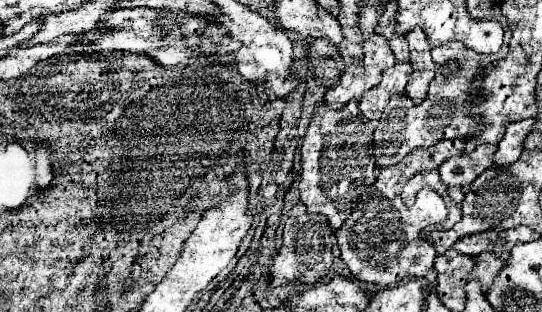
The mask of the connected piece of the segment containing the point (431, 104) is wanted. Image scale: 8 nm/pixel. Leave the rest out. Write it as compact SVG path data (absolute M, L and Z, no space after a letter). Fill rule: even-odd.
M505 21L505 45L501 47L501 51L493 53L493 55L479 55L473 49L465 47L459 41L453 43L445 43L441 47L431 49L433 61L437 65L447 63L449 59L459 61L461 71L453 77L445 77L445 75L435 75L435 79L429 85L429 93L427 97L419 103L413 105L413 101L405 95L405 93L395 93L391 97L391 101L387 103L387 107L383 109L383 117L379 121L379 125L375 127L373 133L373 155L377 161L377 167L387 167L387 165L395 165L399 163L407 153L411 153L415 147L431 147L441 139L455 139L455 137L467 137L483 127L487 127L483 123L483 117L479 115L471 115L471 103L473 107L483 103L485 97L479 95L477 91L471 97L471 83L485 73L485 69L495 63L501 57L507 57L509 53L509 39L511 39L511 31L509 25Z

